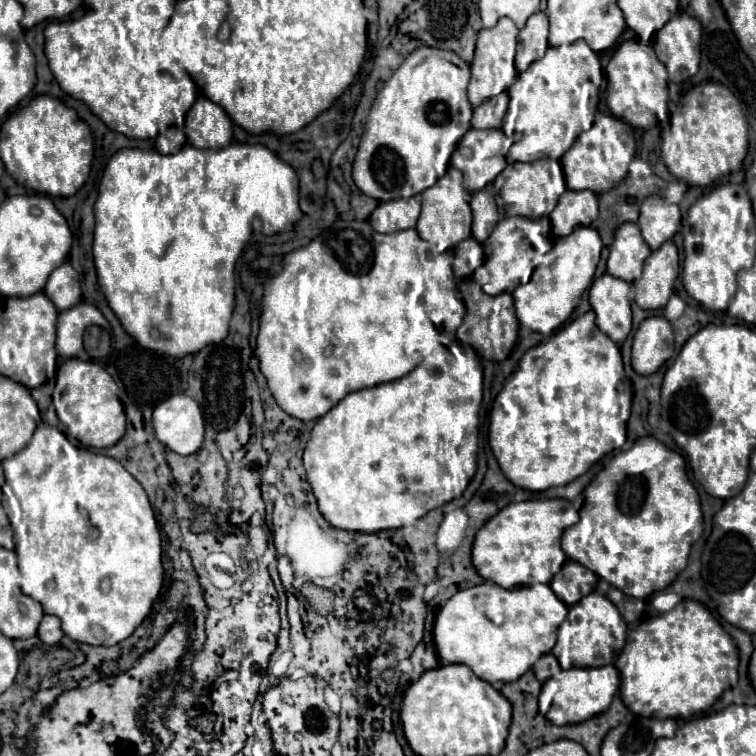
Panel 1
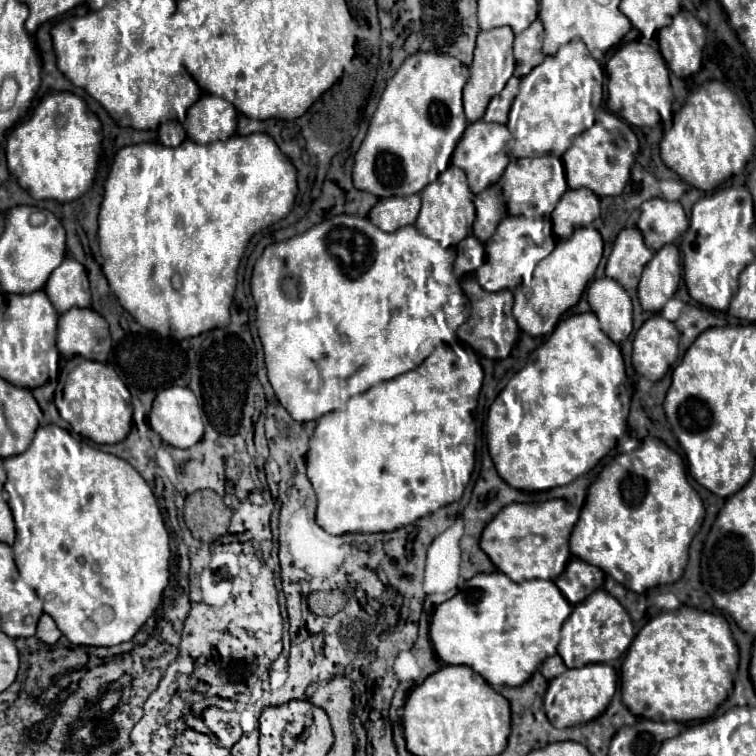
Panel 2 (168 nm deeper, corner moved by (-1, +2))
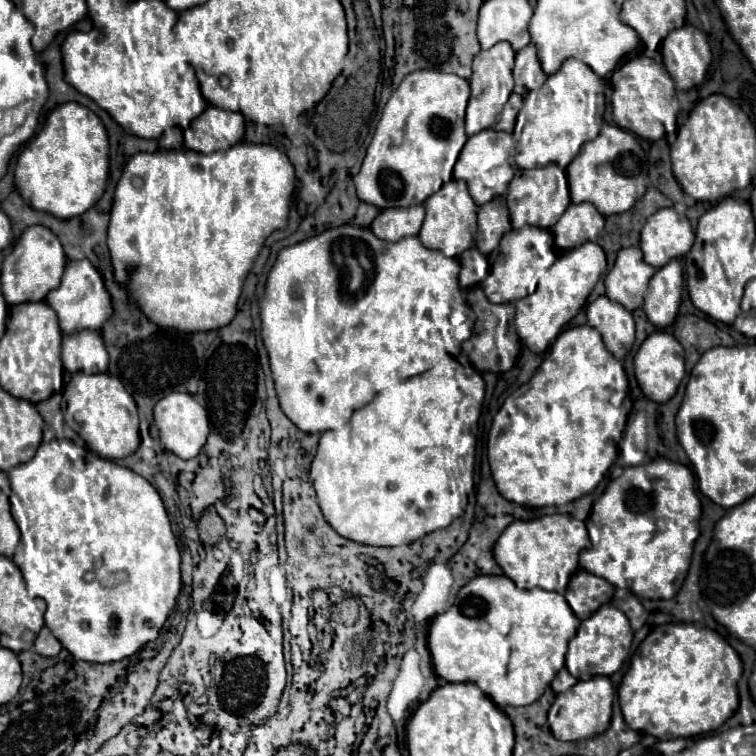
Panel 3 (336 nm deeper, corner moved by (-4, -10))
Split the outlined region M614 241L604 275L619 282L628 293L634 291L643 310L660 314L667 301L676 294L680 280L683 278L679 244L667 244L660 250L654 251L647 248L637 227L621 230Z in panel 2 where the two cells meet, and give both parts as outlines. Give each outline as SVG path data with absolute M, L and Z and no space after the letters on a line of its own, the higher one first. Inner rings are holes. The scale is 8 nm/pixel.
M637 227L621 230L614 241L613 249L609 254L609 258L607 258L604 275L619 282L628 293L635 292L639 281L641 281L643 267L653 258L654 250L647 248L644 240L642 240L641 231L638 231Z
M667 244L654 251L653 258L643 267L635 291L643 310L660 314L667 301L676 294L682 278L679 244Z

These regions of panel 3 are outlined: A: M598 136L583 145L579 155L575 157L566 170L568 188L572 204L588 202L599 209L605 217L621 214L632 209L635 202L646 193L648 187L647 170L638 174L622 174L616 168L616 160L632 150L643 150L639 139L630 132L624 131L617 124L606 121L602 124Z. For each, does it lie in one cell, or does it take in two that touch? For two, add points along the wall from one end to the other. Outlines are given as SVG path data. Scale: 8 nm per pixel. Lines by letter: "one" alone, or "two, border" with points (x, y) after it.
A: one

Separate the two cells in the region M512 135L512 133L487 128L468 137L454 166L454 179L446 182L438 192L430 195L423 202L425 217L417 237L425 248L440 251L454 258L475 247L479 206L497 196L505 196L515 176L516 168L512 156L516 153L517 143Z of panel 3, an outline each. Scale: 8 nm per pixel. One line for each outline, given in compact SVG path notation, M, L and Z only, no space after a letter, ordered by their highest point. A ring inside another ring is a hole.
M494 130L480 131L469 136L462 148L456 165L454 166L454 179L466 182L468 193L476 205L482 206L497 196L505 196L516 168L512 162L512 156L517 146L512 133Z
M459 179L446 182L438 192L430 195L423 205L425 217L417 237L425 248L440 251L454 258L454 256L461 256L460 254L469 248L475 247L479 206L470 197L466 182Z

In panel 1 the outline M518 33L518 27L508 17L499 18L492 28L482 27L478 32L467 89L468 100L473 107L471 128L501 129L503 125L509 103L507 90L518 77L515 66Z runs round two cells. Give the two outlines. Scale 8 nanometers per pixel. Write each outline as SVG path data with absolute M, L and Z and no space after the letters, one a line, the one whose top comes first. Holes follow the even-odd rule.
M499 18L498 23L492 28L484 28L478 32L475 54L471 61L471 77L468 83L467 96L472 107L480 106L487 98L504 93L515 83L518 70L515 66L517 38L519 29L511 18Z
M507 91L496 97L487 98L480 106L473 107L471 128L501 129L503 118L508 109L509 97Z

